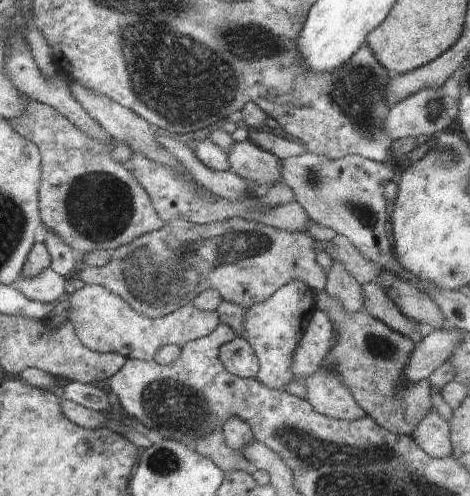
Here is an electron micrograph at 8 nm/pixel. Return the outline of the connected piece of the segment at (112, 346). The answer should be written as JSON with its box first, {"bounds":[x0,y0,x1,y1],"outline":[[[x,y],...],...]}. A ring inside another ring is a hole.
{"bounds":[68,285,220,361],"outline":[[[85,285],[71,290],[68,318],[83,345],[99,353],[118,353],[125,359],[154,361],[158,349],[165,344],[183,345],[212,334],[220,319],[218,311],[203,311],[194,306],[182,307],[168,316],[142,316],[122,297],[102,285]]]}

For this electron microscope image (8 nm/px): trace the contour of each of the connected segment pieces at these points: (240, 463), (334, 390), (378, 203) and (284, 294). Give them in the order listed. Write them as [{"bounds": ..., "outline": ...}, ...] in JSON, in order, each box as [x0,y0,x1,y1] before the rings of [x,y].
[{"bounds":[194,430,255,474],"outline":[[[223,430],[202,436],[201,439],[196,441],[194,447],[198,449],[202,456],[207,456],[214,461],[214,464],[217,464],[218,468],[223,469],[224,472],[244,470],[244,472],[252,474],[254,471],[255,467],[241,451],[234,450],[226,444]]]},{"bounds":[303,367,365,422],"outline":[[[320,367],[303,384],[306,386],[306,399],[318,413],[350,422],[364,418],[365,410],[332,370]]]},{"bounds":[281,154,413,280],"outline":[[[310,154],[296,155],[281,164],[284,183],[296,194],[297,203],[305,208],[310,219],[324,228],[335,230],[337,235],[346,236],[356,250],[381,269],[413,280],[403,272],[394,250],[395,242],[386,230],[391,205],[384,198],[384,184],[392,182],[395,175],[393,164],[354,154],[344,154],[336,160]]]},{"bounds":[244,280,317,390],"outline":[[[293,280],[285,284],[280,290],[250,310],[245,310],[244,333],[245,338],[258,356],[260,370],[256,379],[270,388],[284,390],[296,380],[293,373],[293,356],[309,328],[313,313],[317,311],[316,292],[302,280]]]}]

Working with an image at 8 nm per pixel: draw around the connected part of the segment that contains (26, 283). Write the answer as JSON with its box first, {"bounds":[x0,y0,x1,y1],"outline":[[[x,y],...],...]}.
{"bounds":[16,267,69,304],"outline":[[[50,267],[46,270],[40,270],[38,276],[25,277],[22,276],[16,284],[16,288],[32,302],[41,302],[48,304],[58,300],[60,296],[69,292],[67,278],[54,272]]]}

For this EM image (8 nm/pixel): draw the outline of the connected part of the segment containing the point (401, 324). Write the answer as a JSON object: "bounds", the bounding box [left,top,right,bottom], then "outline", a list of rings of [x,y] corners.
{"bounds":[365,281,422,343],"outline":[[[378,281],[366,283],[365,306],[375,318],[387,324],[391,329],[412,338],[417,343],[422,336],[419,333],[419,323],[413,321],[398,308],[393,297],[386,292],[385,288]]]}

